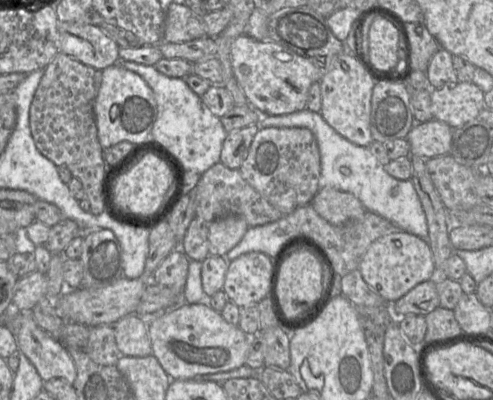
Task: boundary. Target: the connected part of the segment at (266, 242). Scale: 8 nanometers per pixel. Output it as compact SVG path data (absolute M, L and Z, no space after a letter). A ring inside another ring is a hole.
M286 217L263 225L251 226L241 241L226 254L226 258L233 260L247 252L262 252L272 260L283 245L300 237L303 235L298 233L298 227L290 223Z

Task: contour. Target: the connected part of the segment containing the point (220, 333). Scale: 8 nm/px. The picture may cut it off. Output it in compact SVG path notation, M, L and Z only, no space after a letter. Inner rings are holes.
M205 304L175 305L158 315L139 315L148 323L153 354L171 380L188 380L198 375L231 371L245 365L251 334L228 323L221 312Z

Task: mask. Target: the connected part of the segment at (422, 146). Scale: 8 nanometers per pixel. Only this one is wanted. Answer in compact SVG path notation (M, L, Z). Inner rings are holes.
M436 119L416 123L406 137L411 155L430 159L448 154L453 129L456 128Z

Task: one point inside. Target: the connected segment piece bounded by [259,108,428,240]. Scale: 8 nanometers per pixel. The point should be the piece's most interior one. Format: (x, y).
(346, 166)

